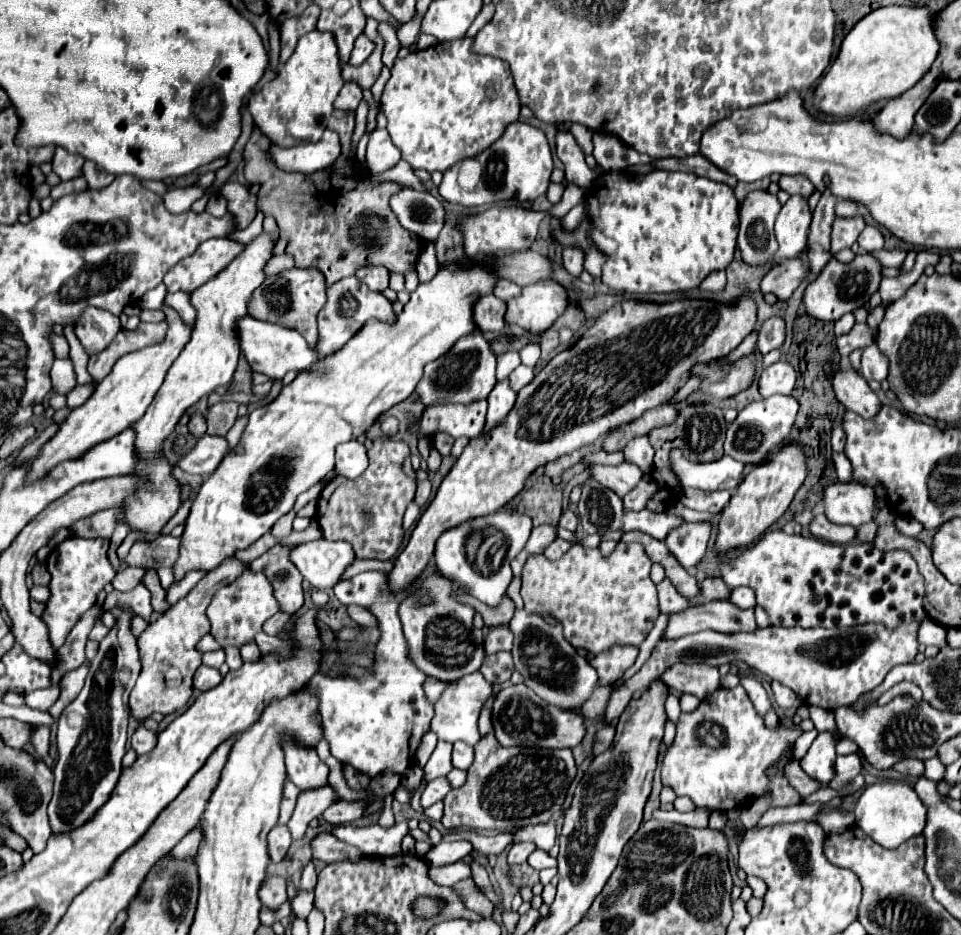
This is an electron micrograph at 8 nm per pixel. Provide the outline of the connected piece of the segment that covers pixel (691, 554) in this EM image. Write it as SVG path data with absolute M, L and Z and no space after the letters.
M709 521L685 523L673 529L669 537L665 537L665 545L685 569L693 569L705 555L709 535L711 535Z

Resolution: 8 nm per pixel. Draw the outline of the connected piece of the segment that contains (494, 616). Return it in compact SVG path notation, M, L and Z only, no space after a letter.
M461 595L459 601L461 601L461 603L469 603L471 607L475 607L475 611L483 615L483 621L485 621L487 627L509 625L509 621L511 621L511 617L513 617L513 611L515 611L515 603L513 603L509 597L505 597L499 607L481 605L481 601L477 601L477 599L473 599L473 597L467 597L467 595Z

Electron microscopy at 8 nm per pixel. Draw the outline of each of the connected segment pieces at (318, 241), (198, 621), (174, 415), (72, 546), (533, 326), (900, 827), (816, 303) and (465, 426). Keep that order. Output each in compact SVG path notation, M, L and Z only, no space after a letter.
M333 111L329 129L337 131L341 137L341 157L331 167L311 175L277 171L265 153L269 139L265 139L261 129L253 129L243 159L245 179L259 185L257 209L263 211L263 215L275 217L281 237L287 239L285 253L293 255L295 265L321 269L327 285L351 277L357 269L369 265L383 265L395 273L413 271L425 241L415 237L415 233L409 233L389 207L389 197L405 187L393 181L375 183L369 175L361 173L355 161L349 161L355 111Z
M235 557L225 559L217 569L211 569L183 599L179 599L159 621L151 623L137 639L141 653L141 675L131 691L129 707L137 719L147 719L151 713L173 713L181 709L191 697L191 679L195 669L201 665L201 653L195 649L197 641L209 633L209 619L205 609L213 599L217 589L233 583L241 573L249 569L249 563L243 563Z
M267 233L255 237L241 255L237 255L217 277L201 285L199 289L191 291L191 305L195 307L196 318L191 333L191 339L177 357L175 365L167 371L167 377L157 391L157 397L149 405L143 419L139 419L133 429L137 431L137 453L139 465L135 475L143 479L139 491L125 499L125 515L133 529L149 533L149 541L157 539L163 525L177 513L181 505L179 497L179 483L171 475L171 465L163 455L163 441L171 435L173 427L177 425L179 417L195 405L201 397L213 393L217 387L223 387L231 381L237 359L239 359L239 345L237 345L237 319L247 315L247 301L257 285L263 283L263 265L271 257L273 239Z
M67 537L61 545L57 545L57 549L51 551L47 559L47 569L51 573L51 581L49 581L51 597L47 601L41 619L49 627L49 637L53 641L53 647L61 647L65 643L69 629L83 617L87 609L95 605L97 593L115 577L115 571L107 557L109 544L110 541L103 537L97 539Z
M545 279L537 285L523 287L523 293L507 301L507 325L519 325L531 333L541 333L549 329L557 317L561 317L571 307L569 291L553 281Z
M885 781L885 783L873 783L863 789L861 797L855 803L853 815L855 825L861 827L871 839L875 839L879 845L887 849L895 849L901 845L901 841L907 841L923 833L927 807L921 803L913 787L897 781Z
M859 253L851 265L839 263L833 257L819 273L819 277L807 285L803 293L803 303L811 317L819 321L837 321L845 313L851 313L857 307L865 305L869 297L877 291L879 283L881 283L881 265L869 253Z
M475 401L473 405L431 405L423 409L419 431L429 433L449 433L453 439L459 437L479 437L485 425L485 401Z

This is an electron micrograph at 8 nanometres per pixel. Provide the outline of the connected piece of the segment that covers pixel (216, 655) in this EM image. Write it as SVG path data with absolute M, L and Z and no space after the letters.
M223 649L205 653L205 655L203 655L203 663L209 665L209 667L217 667L217 669L219 669L219 667L225 663L225 653L223 653Z

